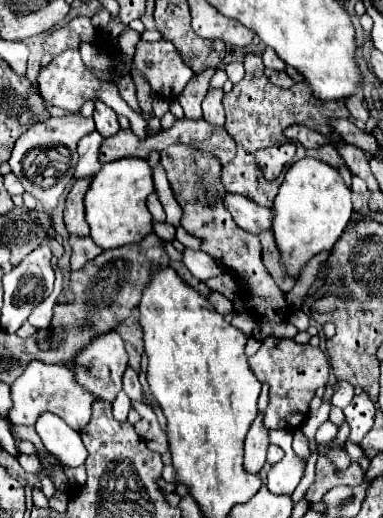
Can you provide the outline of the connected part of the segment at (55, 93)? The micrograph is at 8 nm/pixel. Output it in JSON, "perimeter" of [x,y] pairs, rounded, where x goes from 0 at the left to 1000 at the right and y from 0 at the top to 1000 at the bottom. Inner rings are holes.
{"perimeter":[[[175,98],[175,102],[159,102],[154,110],[144,110],[117,133],[102,137],[97,156],[102,156],[102,180],[107,180],[107,187],[112,187],[117,199],[144,203],[144,207],[159,207],[159,210],[170,210],[170,214],[180,214],[180,218],[201,218],[201,214],[217,207],[217,199],[243,195],[243,191],[248,191],[248,195],[264,193],[274,203],[290,207],[300,218],[334,226],[345,245],[342,251],[352,261],[366,268],[384,264],[381,245],[386,236],[368,226],[368,220],[347,214],[347,210],[321,195],[321,187],[311,181],[298,158],[269,156],[269,153],[248,149],[248,145],[217,125],[206,98]]]}

